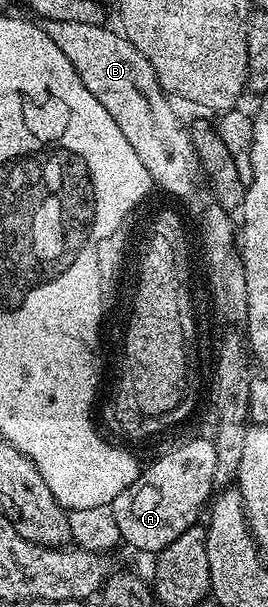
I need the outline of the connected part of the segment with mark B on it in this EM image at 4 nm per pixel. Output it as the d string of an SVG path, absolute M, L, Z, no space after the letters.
M46 20L42 27L54 46L70 58L86 90L90 90L90 94L106 106L110 118L118 122L118 130L122 130L126 142L134 146L134 154L138 154L142 166L146 166L153 185L172 196L190 195L196 183L202 180L200 160L189 129L184 124L180 125L172 109L173 101L161 88L154 66L150 66L146 57L123 34L111 32L108 26Z

